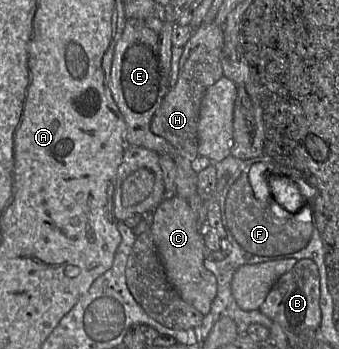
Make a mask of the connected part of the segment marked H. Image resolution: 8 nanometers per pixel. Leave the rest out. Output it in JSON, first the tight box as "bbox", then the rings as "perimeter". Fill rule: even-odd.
{"bbox":[151,22,224,199],"perimeter":[[[214,22],[203,23],[193,29],[192,35],[183,47],[179,62],[176,85],[171,88],[151,121],[151,131],[165,138],[175,148],[177,167],[176,195],[188,199],[198,189],[198,173],[192,168],[192,161],[199,156],[198,121],[203,97],[207,89],[224,76],[221,63],[224,46],[224,26]]]}

